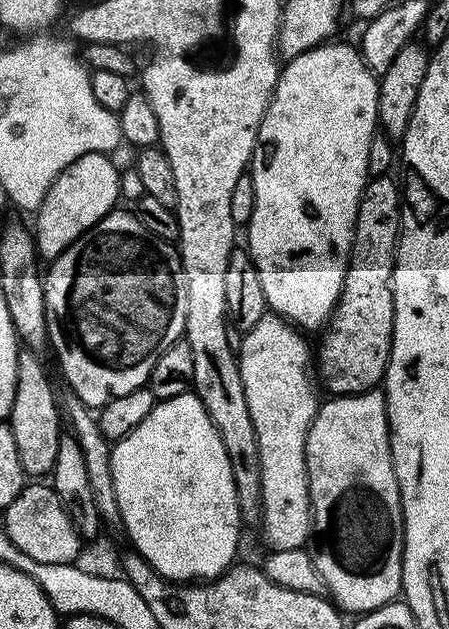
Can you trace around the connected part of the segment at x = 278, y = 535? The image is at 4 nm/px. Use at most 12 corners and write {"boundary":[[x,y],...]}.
{"boundary":[[279,315],[243,332],[273,551],[312,535],[308,343]]}

